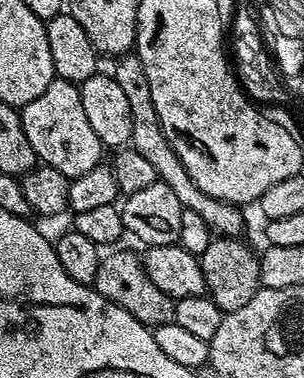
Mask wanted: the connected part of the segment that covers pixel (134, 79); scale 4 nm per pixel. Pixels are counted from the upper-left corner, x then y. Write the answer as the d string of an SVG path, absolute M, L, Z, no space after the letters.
M135 52L125 53L123 57L115 58L114 65L116 65L116 70L114 70L116 82L118 87L122 87L130 106L130 115L132 116L131 148L136 149L138 155L145 157L154 166L158 180L166 183L166 187L170 187L170 191L174 191L174 195L178 195L178 203L182 203L184 209L198 211L198 215L202 215L202 219L206 219L213 234L226 237L243 234L244 217L240 214L243 213L241 206L231 205L222 199L214 199L210 195L206 195L206 191L199 189L194 183L194 179L190 179L190 171L186 171L182 159L178 159L174 147L170 147L170 143L158 123L158 115L154 111L154 98L150 95L150 83L146 80L146 67L142 67L142 59L136 56Z

